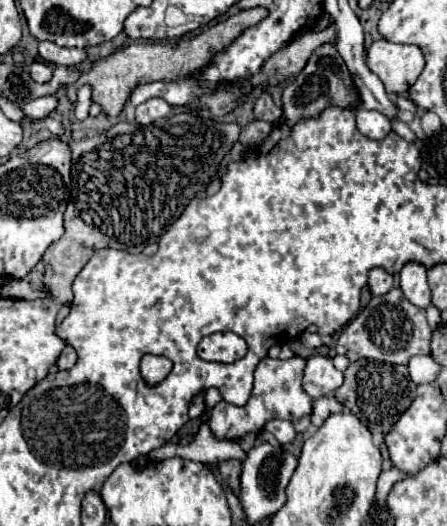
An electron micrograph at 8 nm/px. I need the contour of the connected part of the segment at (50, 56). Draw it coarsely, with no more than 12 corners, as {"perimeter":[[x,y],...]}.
{"perimeter":[[40,41],[38,53],[56,65],[76,65],[86,59],[84,49],[58,47]]}

